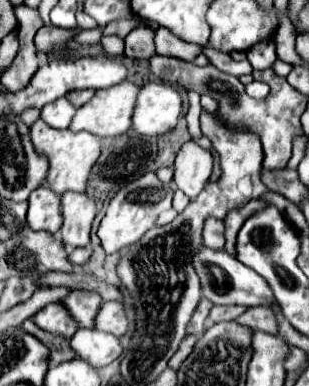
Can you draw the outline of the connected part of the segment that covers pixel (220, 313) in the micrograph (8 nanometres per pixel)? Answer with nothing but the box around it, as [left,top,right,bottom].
[209,306,247,322]

